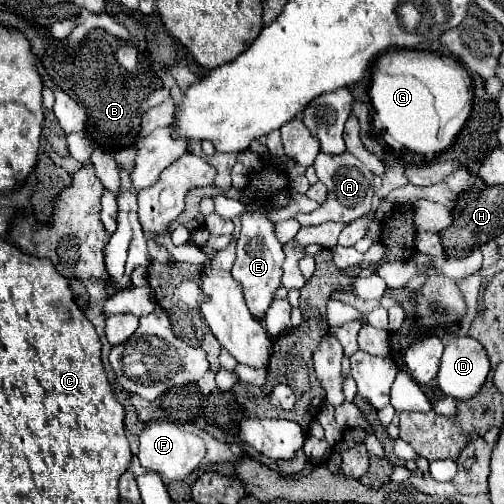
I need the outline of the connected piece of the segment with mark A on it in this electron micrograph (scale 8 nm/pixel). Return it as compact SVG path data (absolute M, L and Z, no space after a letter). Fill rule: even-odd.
M319 153L313 163L317 177L327 185L327 201L313 213L297 213L295 221L299 221L301 227L311 227L311 225L321 225L325 221L341 221L341 223L351 223L359 217L363 217L373 199L373 173L351 153L341 153L341 155L327 155Z

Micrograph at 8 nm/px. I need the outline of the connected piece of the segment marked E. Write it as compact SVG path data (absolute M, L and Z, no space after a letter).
M245 213L241 215L241 232L237 239L237 259L233 263L231 275L243 287L245 303L253 319L265 319L267 309L275 299L275 291L281 285L281 265L283 265L283 245L273 233L273 224L265 215Z

